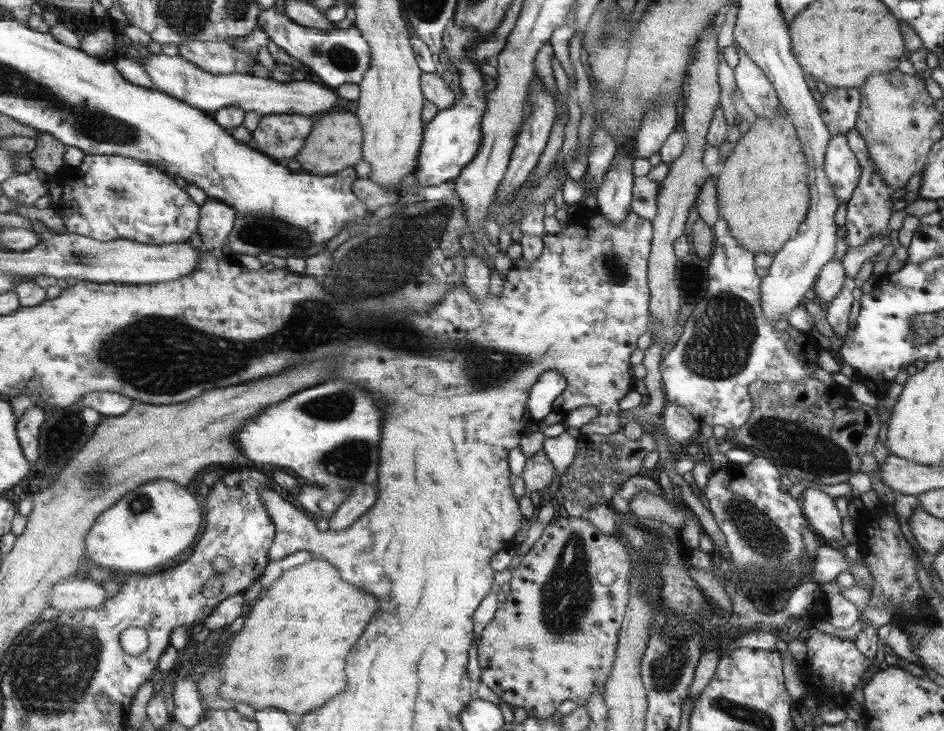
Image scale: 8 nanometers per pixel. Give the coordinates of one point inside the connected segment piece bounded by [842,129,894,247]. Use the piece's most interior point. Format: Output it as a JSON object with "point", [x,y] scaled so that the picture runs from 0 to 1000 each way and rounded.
{"point":[919,289]}

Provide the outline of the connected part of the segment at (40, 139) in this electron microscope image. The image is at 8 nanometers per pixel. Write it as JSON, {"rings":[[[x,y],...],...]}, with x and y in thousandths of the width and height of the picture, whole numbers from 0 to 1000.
{"rings":[[[42,181],[38,192],[39,201],[33,208],[37,227],[57,244],[70,227],[68,219],[73,200],[53,182]]]}

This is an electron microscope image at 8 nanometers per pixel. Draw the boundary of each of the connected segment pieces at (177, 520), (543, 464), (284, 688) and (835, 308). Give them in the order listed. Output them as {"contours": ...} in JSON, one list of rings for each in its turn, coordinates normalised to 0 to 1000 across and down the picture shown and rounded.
{"contours":[[[[161,657],[111,700],[92,736],[92,763],[101,773],[127,782],[153,785],[184,766],[201,750],[214,720],[212,687],[193,665],[180,657]]],[[[575,613],[558,628],[554,646],[557,677],[561,679],[564,673],[575,674],[576,670],[587,669],[587,654],[585,653],[587,643],[585,631],[579,625]]],[[[328,763],[322,772],[303,780],[286,804],[280,807],[255,862],[243,877],[244,889],[234,912],[237,933],[233,949],[249,963],[253,959],[264,963],[271,973],[290,967],[321,978],[341,969],[368,941],[364,922],[367,897],[386,867],[388,854],[400,840],[398,834],[398,818],[365,795],[359,780],[345,766]]],[[[896,376],[892,397],[883,410],[877,415],[877,421],[875,421],[875,435],[888,465],[893,466],[894,461],[898,458],[898,450],[900,450],[899,430],[906,412],[903,406],[905,394],[907,394],[905,382]]]]}

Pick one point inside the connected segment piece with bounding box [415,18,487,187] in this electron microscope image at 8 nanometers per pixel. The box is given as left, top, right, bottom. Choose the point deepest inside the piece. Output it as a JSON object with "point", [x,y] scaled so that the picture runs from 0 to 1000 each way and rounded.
{"point":[479,192]}

